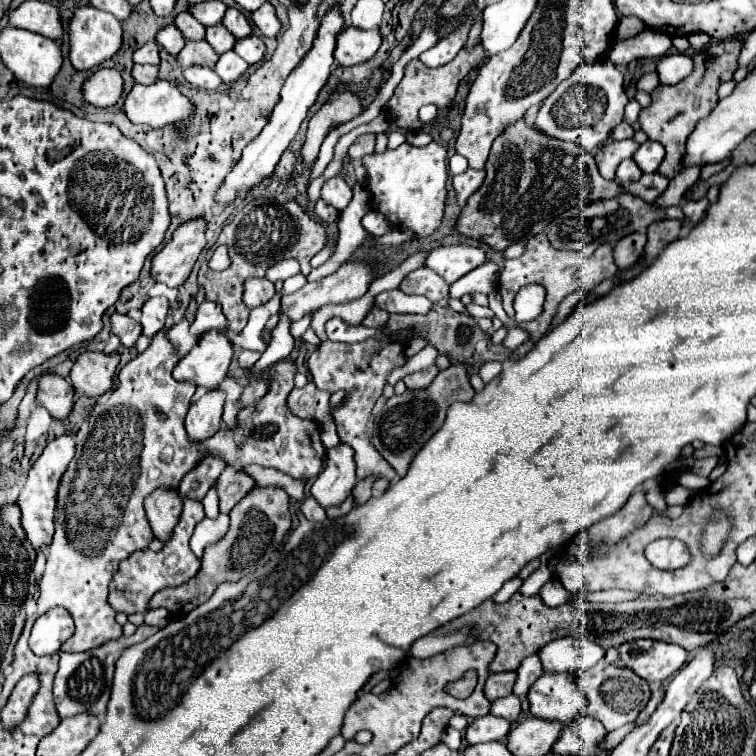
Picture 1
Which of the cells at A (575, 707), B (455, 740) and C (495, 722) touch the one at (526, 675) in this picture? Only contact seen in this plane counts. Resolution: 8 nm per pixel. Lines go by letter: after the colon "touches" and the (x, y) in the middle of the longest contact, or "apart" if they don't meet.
A: touches (533, 682)
B: apart
C: apart

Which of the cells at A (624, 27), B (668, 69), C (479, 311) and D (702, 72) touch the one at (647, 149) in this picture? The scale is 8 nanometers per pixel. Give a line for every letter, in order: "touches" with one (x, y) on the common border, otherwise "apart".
A: apart
B: apart
C: apart
D: touches (664, 150)

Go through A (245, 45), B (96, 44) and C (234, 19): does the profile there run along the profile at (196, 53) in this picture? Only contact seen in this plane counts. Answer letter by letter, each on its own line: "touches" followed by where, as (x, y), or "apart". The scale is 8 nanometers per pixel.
A: apart
B: apart
C: apart

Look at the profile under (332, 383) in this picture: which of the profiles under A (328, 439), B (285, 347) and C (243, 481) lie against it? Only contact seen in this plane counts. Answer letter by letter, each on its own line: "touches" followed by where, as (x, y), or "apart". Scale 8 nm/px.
A: touches (336, 430)
B: apart
C: apart

